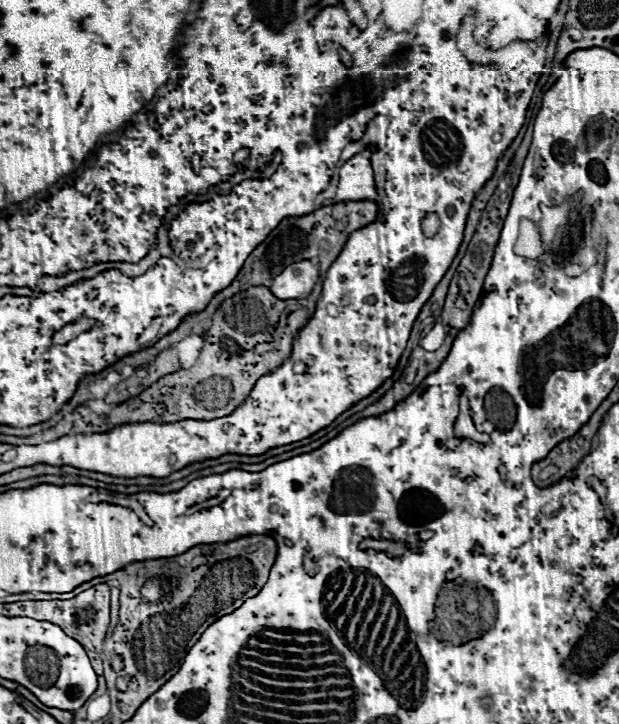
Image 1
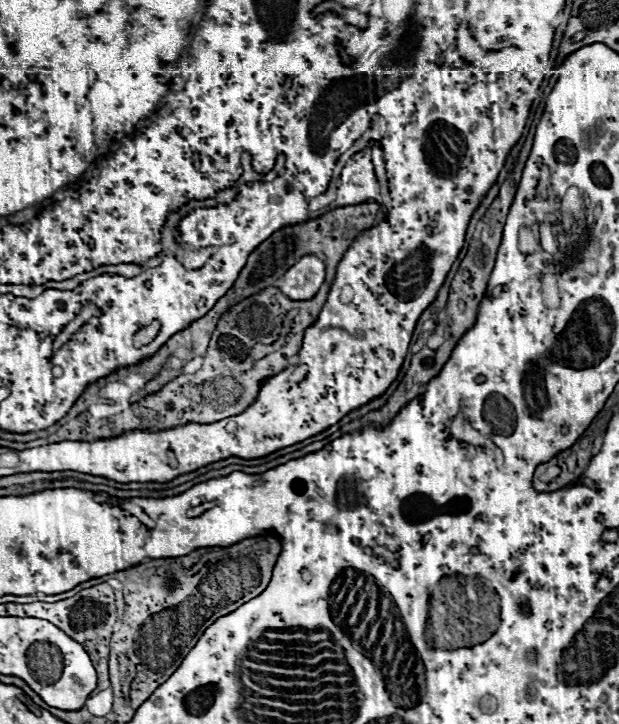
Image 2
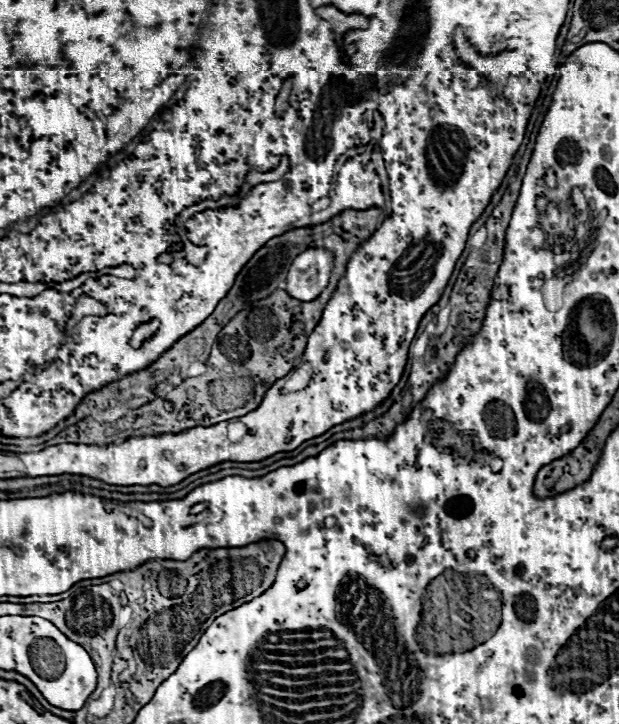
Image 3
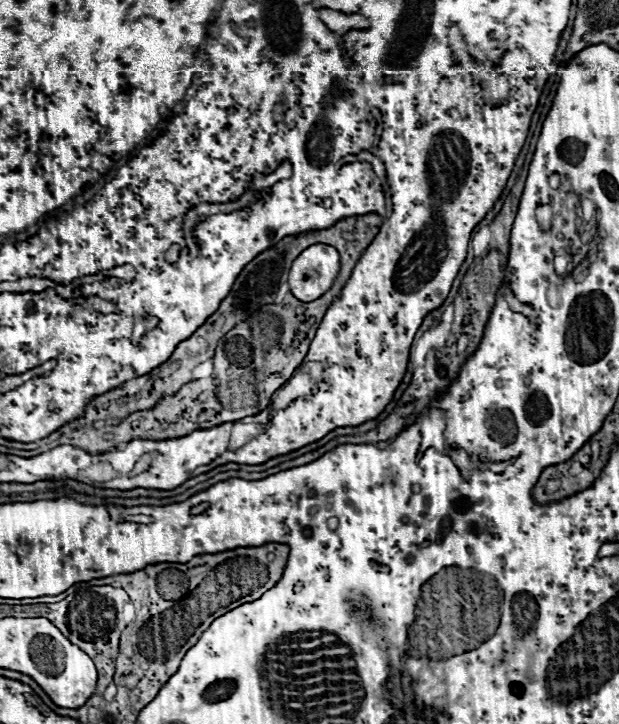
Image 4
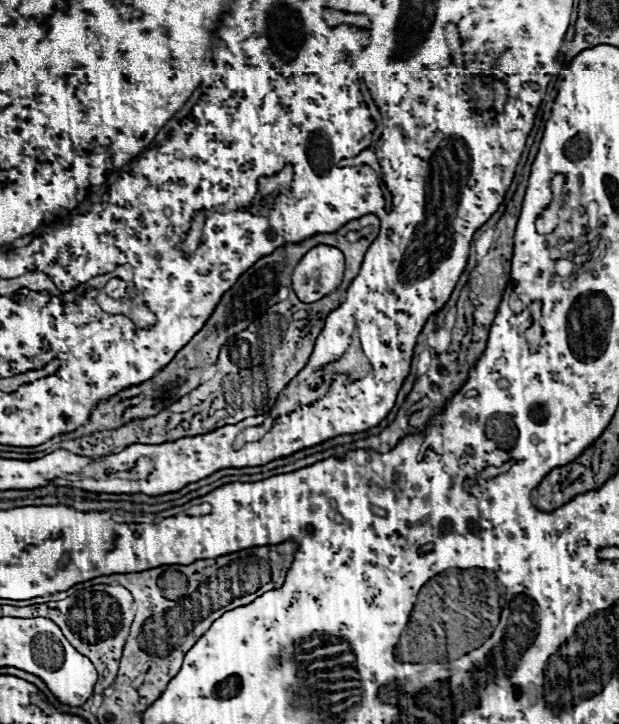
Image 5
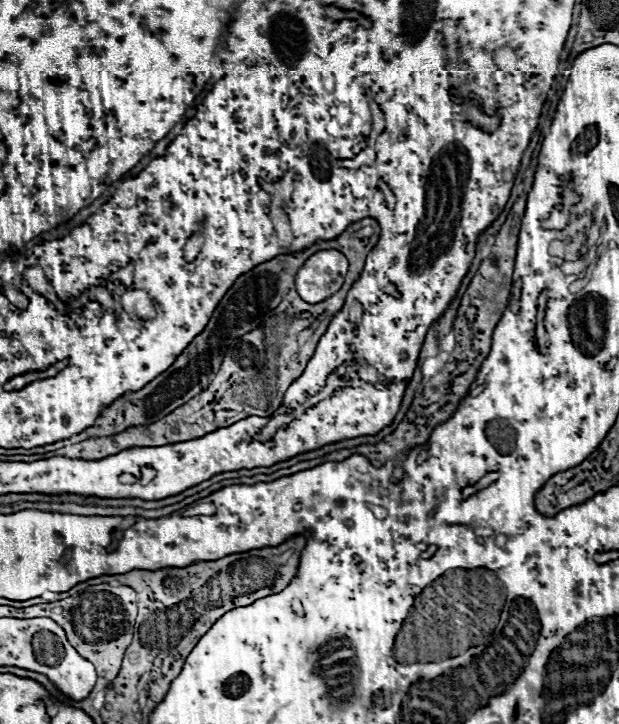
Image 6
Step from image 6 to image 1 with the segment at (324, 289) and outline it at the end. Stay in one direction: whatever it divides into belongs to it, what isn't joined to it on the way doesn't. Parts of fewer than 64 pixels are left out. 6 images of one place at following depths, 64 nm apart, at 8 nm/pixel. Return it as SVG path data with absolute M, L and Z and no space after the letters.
M302 260L302 262L290 264L280 276L276 276L272 280L270 290L282 300L288 300L288 298L296 300L296 298L308 296L314 284L318 282L318 278L320 278L318 266L312 264L310 260Z

